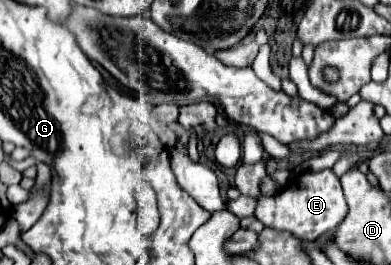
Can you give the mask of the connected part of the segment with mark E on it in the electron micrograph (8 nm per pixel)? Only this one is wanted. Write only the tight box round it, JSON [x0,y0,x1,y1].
[254,168,348,242]

